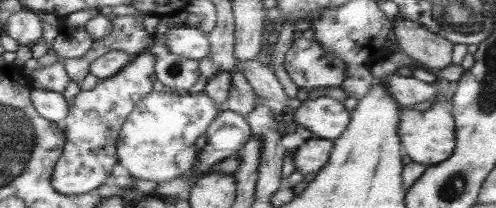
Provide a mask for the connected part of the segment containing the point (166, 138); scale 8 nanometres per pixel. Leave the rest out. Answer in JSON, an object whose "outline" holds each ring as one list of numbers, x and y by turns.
{"outline":[[152,90,127,118,119,139,119,163,135,179,169,182,187,175,197,161,195,140,218,115,216,104,203,91,194,95]]}

